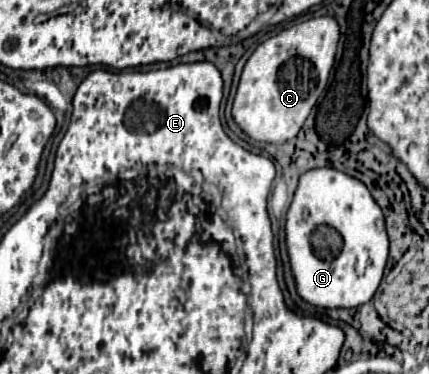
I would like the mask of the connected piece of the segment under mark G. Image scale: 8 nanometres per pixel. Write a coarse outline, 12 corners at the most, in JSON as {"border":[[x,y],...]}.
{"border":[[336,168],[300,176],[286,220],[298,294],[372,300],[384,214]]}

